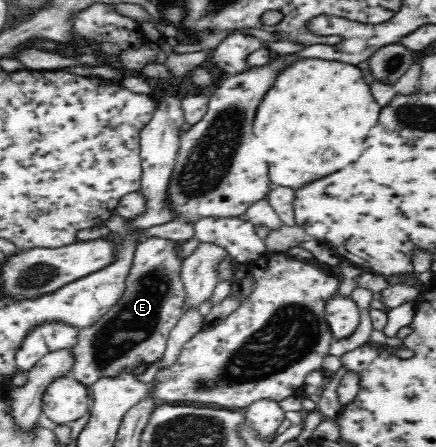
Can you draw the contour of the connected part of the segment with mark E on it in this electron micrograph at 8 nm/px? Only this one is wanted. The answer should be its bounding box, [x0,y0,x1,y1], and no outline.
[72,239,185,386]

